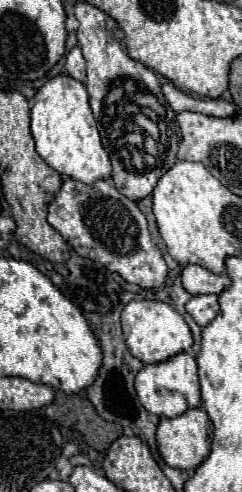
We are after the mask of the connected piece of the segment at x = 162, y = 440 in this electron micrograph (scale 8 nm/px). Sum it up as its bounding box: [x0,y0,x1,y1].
[157,408,213,470]

